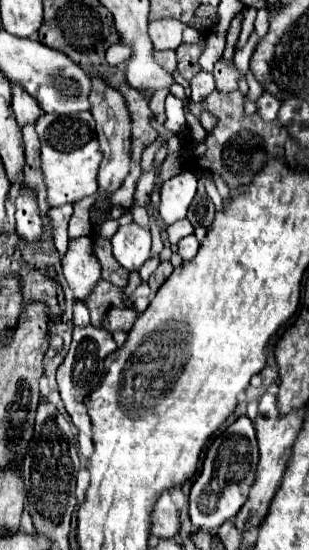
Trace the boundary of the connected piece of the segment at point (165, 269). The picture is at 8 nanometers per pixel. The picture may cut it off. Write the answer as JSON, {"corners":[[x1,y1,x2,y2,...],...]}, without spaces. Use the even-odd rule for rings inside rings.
{"corners":[[162,261,162,263,158,265,158,269,154,271,154,275,148,279,148,285,150,285,152,293,156,293,156,291,160,289,160,285,170,277,172,271,174,271,174,267,172,267,170,261]]}

